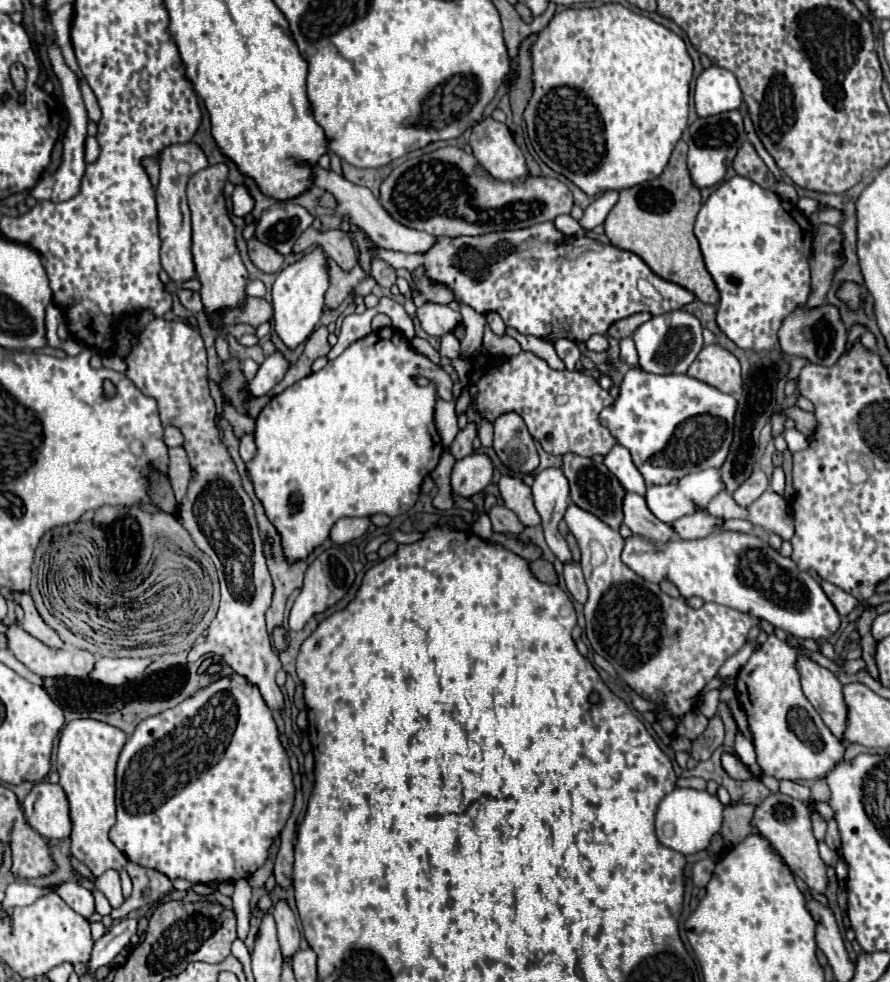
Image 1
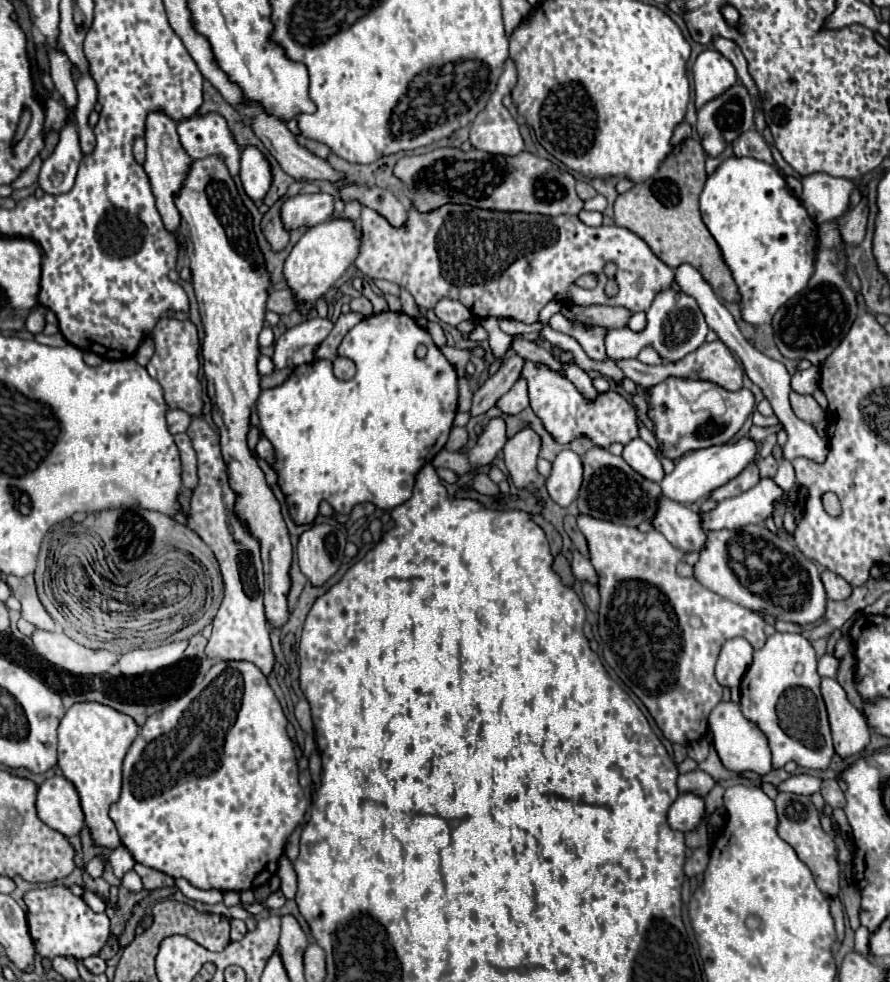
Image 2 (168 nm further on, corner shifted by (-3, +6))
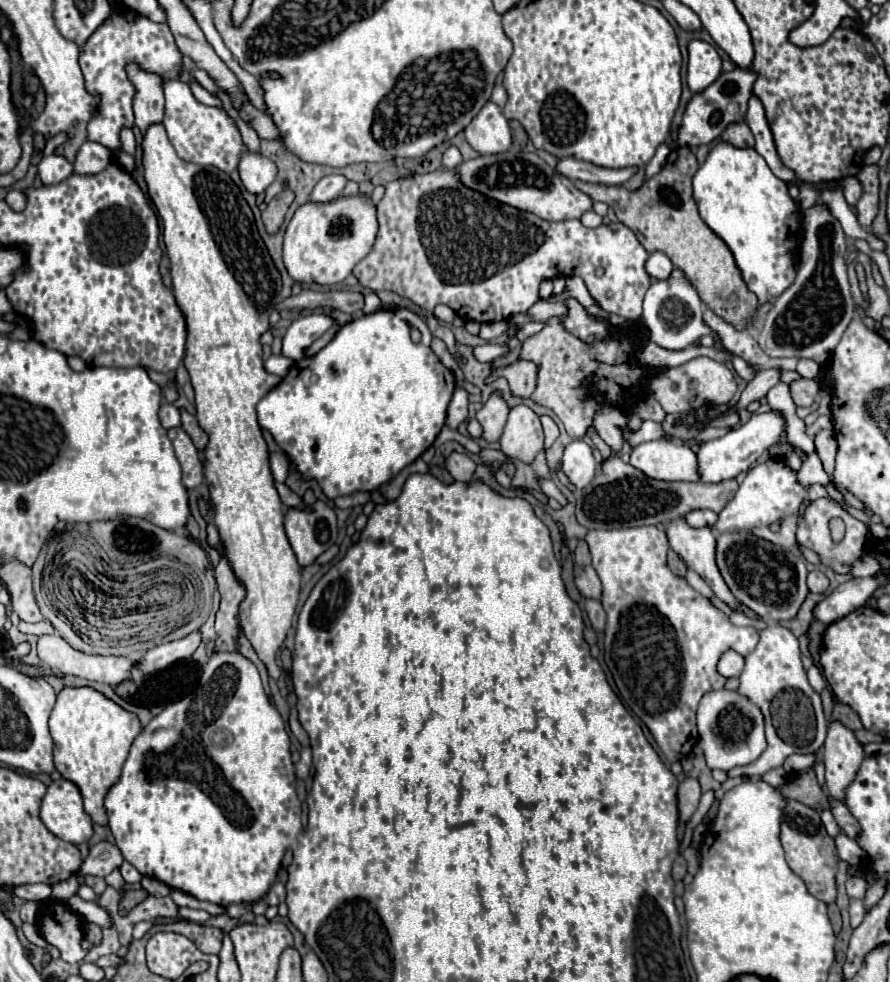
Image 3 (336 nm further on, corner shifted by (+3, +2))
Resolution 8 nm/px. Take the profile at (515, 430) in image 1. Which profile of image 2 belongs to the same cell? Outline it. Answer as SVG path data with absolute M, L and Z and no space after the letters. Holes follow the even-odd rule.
M519 378L513 388L503 396L499 398L497 406L501 408L503 414L519 414L523 408L529 406L529 396L527 396L527 380L525 378Z

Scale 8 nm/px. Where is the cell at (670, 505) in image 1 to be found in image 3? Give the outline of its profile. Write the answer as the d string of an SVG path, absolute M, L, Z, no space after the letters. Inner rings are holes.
M767 412L767 414L753 414L749 422L741 424L739 428L727 432L725 436L705 442L697 450L697 472L701 476L701 482L723 482L739 476L741 472L747 472L755 460L773 444L777 444L779 434L785 428L785 420L779 412Z

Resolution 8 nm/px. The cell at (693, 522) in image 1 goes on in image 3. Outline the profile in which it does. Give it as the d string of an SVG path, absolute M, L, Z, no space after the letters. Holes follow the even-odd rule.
M767 460L763 464L753 466L745 480L741 482L735 498L727 502L727 506L719 512L719 518L713 526L717 532L737 532L737 530L753 530L759 526L769 526L771 522L779 522L789 514L795 514L805 500L807 490L803 490L795 478L795 472L777 460Z

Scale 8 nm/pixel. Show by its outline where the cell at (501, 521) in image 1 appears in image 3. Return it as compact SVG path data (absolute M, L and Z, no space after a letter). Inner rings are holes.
M453 452L449 458L447 458L447 470L449 474L459 480L459 482L469 482L475 474L475 468L477 468L477 462L473 462L469 456L465 454L457 454Z

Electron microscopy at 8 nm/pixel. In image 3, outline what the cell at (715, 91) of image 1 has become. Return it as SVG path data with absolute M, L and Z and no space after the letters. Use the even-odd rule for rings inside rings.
M701 40L689 42L689 66L687 84L693 94L703 92L721 76L721 58L717 50Z

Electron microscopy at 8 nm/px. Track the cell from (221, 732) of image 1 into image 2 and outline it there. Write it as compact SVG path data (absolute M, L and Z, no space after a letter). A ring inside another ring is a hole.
M221 660L205 674L203 682L193 686L187 694L175 700L175 704L163 708L161 712L147 718L147 722L141 726L139 736L131 744L125 762L123 762L123 790L119 800L111 806L109 816L117 826L117 832L121 836L123 846L131 852L131 856L149 868L155 868L171 878L185 878L189 884L201 890L221 890L221 892L243 892L257 888L261 884L267 884L271 876L275 876L279 868L279 858L283 854L283 848L287 844L287 838L291 832L303 822L307 810L307 800L303 794L303 788L297 780L297 760L293 744L287 736L287 718L283 714L283 708L279 700L275 698L265 674L251 662L245 660Z

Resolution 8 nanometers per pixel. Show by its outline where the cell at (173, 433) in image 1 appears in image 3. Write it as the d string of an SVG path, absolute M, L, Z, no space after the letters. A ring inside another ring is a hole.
M163 404L159 410L159 418L161 418L161 424L165 430L181 426L181 414L173 404Z

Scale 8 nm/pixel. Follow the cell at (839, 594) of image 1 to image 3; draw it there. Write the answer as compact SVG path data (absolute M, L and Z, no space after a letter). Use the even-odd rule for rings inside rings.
M813 570L813 572L809 572L807 586L809 586L809 592L823 594L829 588L829 578L821 570Z

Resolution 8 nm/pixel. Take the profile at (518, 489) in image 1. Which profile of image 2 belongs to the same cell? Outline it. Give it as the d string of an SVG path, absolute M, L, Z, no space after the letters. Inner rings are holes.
M527 424L511 436L503 448L509 476L517 488L537 490L545 478L537 472L537 458L541 450L541 436Z

